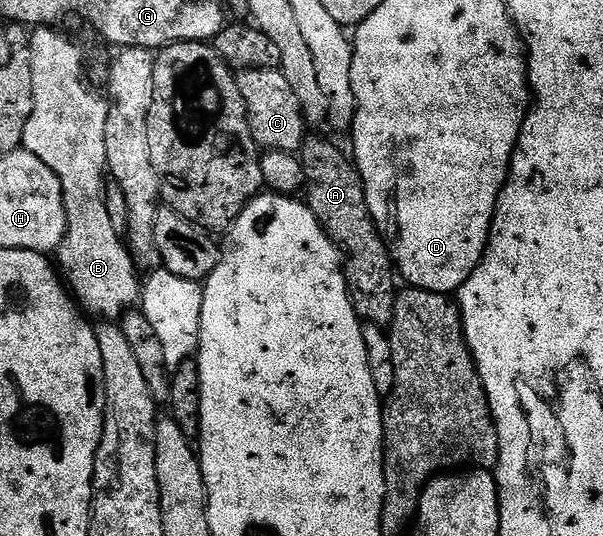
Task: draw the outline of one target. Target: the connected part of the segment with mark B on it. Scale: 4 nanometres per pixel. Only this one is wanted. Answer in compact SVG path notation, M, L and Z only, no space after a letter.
M38 28L29 35L32 52L32 116L24 128L22 146L34 154L56 176L62 185L62 195L66 205L66 234L56 251L56 266L65 285L72 291L79 307L87 315L99 314L102 320L118 320L140 302L143 283L138 282L139 267L134 261L129 245L118 235L118 226L110 215L110 206L106 203L106 182L108 186L108 144L106 143L106 125L108 124L109 101L102 98L90 87L86 79L86 66L82 63L82 54L54 28Z

